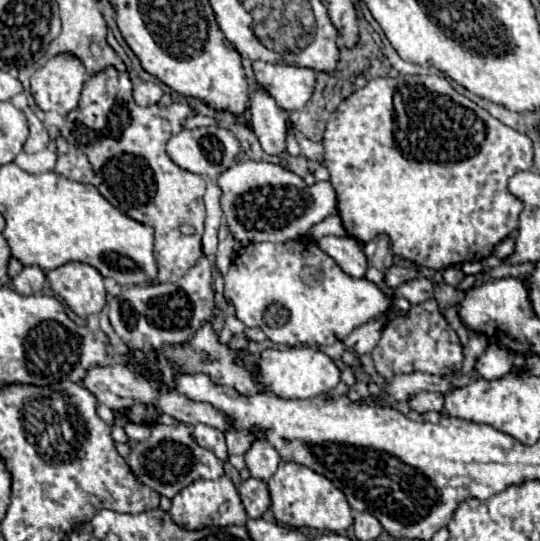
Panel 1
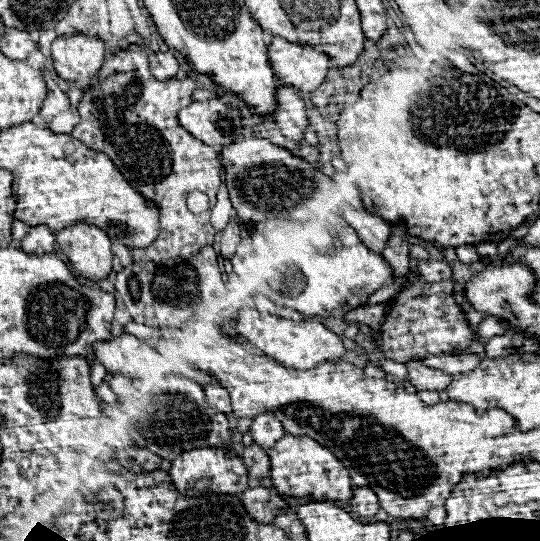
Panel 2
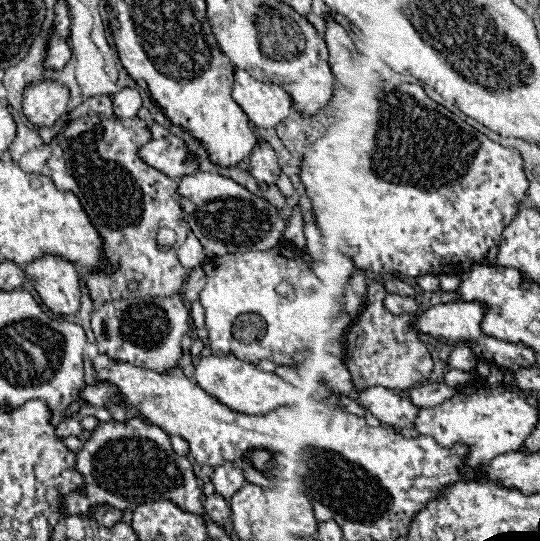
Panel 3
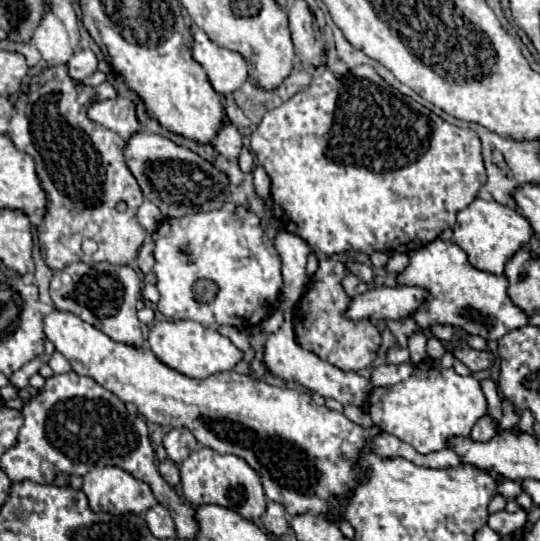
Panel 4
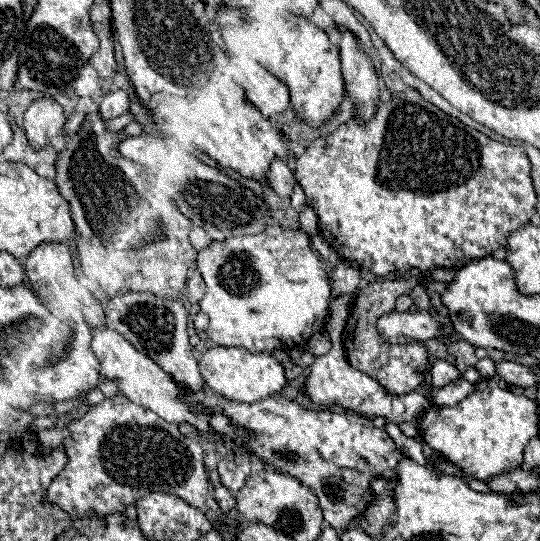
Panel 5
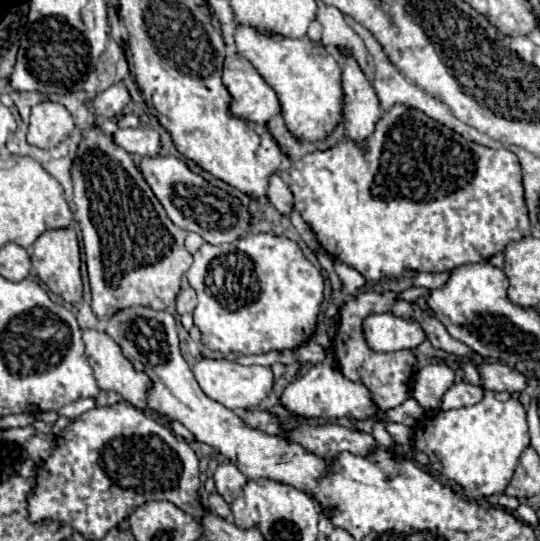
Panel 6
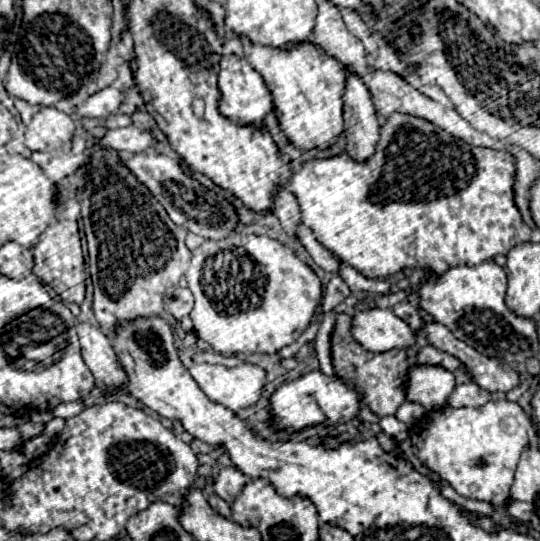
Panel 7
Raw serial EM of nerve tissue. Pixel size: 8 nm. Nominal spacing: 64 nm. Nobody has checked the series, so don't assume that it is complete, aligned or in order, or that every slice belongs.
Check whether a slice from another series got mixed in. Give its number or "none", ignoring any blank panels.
none

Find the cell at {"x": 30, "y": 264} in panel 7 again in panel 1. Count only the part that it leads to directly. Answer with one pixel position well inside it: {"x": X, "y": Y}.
{"x": 31, "y": 281}

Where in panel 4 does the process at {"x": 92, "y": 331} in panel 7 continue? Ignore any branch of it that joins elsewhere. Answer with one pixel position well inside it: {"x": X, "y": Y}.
{"x": 305, "y": 453}

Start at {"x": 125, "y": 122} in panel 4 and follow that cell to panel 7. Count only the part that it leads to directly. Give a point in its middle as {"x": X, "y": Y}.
{"x": 129, "y": 140}

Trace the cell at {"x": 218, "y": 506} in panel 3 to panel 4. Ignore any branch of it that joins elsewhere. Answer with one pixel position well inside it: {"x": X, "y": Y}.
{"x": 168, "y": 470}

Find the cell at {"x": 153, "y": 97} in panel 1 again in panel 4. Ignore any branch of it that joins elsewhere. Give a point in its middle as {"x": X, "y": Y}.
{"x": 83, "y": 64}

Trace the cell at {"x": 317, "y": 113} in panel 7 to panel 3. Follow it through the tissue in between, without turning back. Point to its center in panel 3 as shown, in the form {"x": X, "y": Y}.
{"x": 234, "y": 13}

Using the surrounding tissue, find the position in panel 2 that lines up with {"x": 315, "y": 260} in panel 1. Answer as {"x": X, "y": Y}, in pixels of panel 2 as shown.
{"x": 329, "y": 228}

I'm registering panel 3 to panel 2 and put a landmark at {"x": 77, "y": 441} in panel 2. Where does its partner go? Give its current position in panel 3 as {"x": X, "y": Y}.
{"x": 46, "y": 477}

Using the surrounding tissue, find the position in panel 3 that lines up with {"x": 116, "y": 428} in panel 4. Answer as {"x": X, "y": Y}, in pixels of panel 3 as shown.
{"x": 163, "y": 467}

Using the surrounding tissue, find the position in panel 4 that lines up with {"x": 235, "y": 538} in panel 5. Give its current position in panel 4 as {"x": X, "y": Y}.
{"x": 179, "y": 514}

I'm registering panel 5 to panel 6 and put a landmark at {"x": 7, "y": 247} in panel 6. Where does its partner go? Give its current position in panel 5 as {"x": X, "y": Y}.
{"x": 2, "y": 254}

